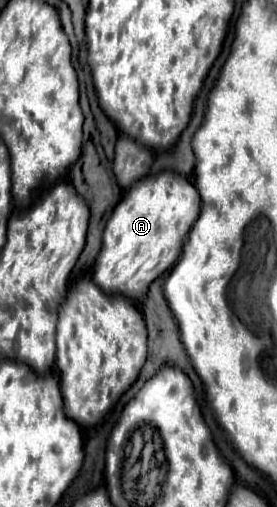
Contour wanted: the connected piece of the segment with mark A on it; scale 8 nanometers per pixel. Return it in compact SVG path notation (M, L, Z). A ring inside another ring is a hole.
M161 171L131 185L105 225L103 247L91 275L93 281L107 295L121 293L141 301L147 287L175 265L199 207L201 197L195 185L185 175L173 171Z

